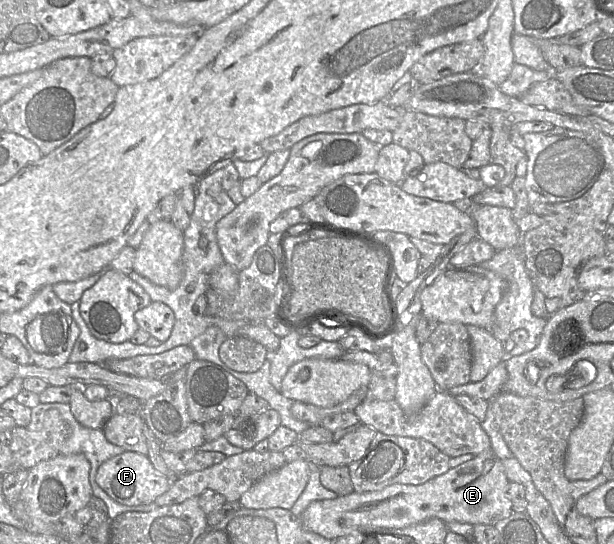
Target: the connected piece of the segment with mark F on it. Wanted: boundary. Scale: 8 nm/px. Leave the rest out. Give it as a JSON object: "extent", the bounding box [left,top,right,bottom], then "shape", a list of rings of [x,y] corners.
{"extent":[96,451,173,506],"shape":[[[125,451],[107,461],[98,469],[96,475],[98,485],[116,502],[126,506],[152,503],[164,494],[172,485],[173,478],[159,473],[148,456],[141,453]]]}

